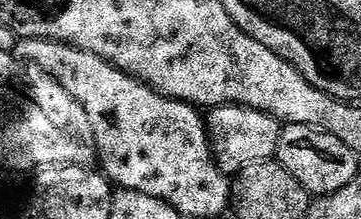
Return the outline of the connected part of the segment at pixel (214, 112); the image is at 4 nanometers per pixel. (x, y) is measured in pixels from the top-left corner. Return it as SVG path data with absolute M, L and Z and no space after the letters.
M222 104L219 108L210 109L205 119L211 139L211 153L219 169L229 178L245 170L245 166L276 159L275 151L281 142L284 125L275 116L240 104Z

